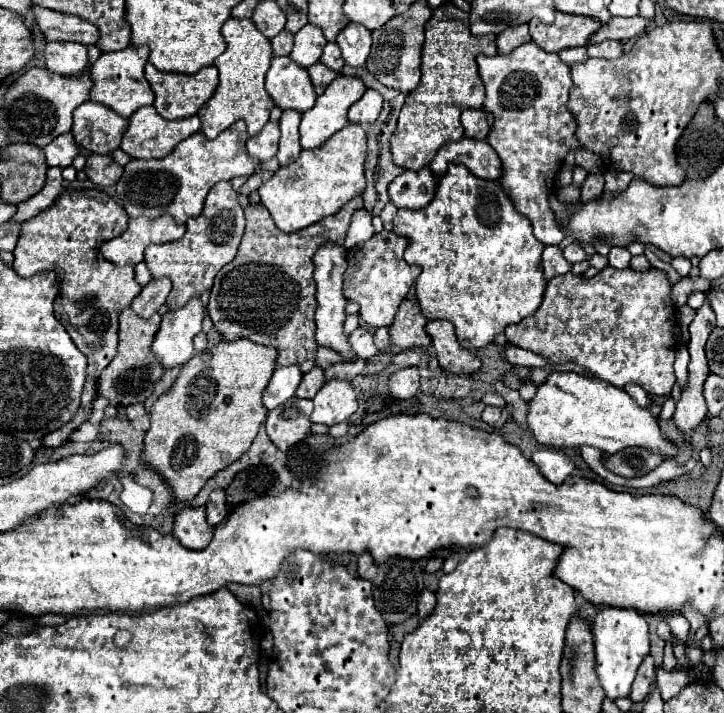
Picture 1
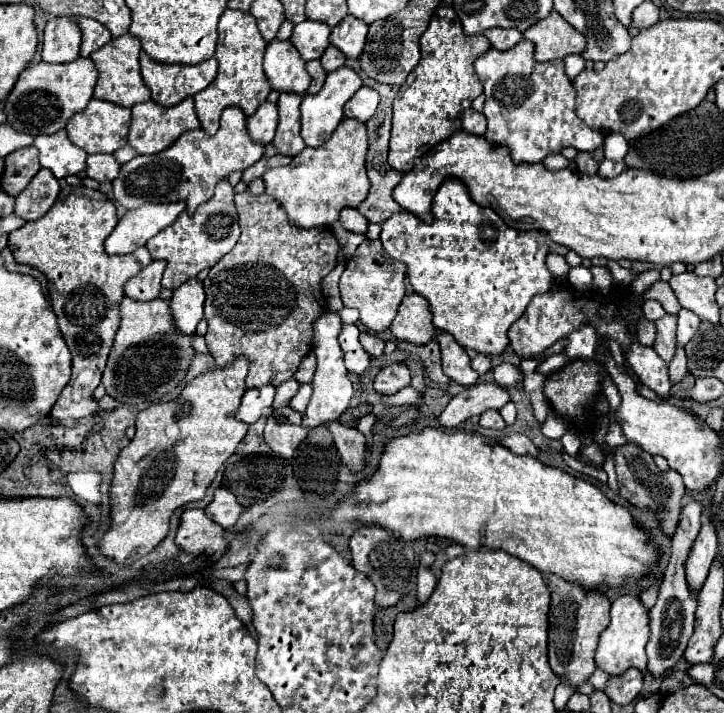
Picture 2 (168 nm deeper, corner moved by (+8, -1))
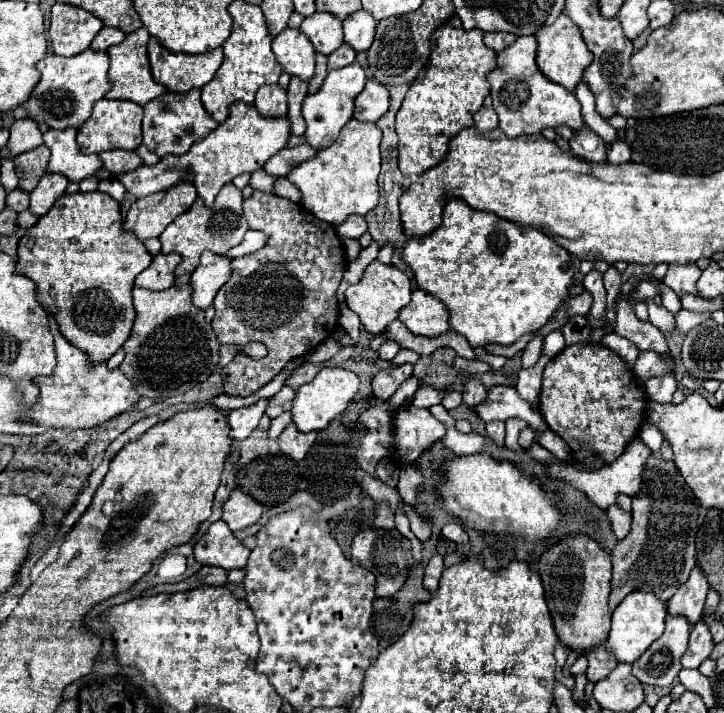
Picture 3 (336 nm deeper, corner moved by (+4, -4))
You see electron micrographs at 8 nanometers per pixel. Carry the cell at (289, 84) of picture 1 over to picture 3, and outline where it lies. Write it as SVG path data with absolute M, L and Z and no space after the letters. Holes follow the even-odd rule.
M285 28L279 36L273 38L273 54L279 66L289 74L301 80L311 80L315 70L315 52L309 40L301 30Z

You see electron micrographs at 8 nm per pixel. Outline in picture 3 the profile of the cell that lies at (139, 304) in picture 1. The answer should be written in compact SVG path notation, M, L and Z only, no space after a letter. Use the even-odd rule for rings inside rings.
M175 252L171 254L157 254L151 262L151 266L147 270L143 270L137 278L135 278L135 286L137 288L145 288L151 292L159 292L159 290L167 290L173 286L175 282L175 266L179 264L179 256Z

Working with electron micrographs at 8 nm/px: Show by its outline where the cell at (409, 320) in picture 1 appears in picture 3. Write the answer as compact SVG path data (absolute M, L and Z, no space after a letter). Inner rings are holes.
M413 290L411 302L399 312L399 322L403 322L413 334L433 338L449 330L449 312L429 292Z

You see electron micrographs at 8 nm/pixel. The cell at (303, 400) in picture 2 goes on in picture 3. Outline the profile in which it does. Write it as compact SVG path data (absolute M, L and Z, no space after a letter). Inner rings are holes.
M283 412L281 416L273 418L273 420L271 420L271 428L269 428L269 438L275 440L289 422L291 422L291 412Z

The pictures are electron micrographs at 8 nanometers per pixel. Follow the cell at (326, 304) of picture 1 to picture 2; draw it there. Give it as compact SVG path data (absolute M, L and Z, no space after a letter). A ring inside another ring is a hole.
M329 311L325 315L321 315L315 323L313 323L313 353L317 355L317 369L311 381L313 393L309 399L309 405L303 413L303 425L305 427L319 427L325 425L329 421L335 421L341 417L341 413L349 407L349 401L353 397L353 383L347 377L347 369L343 363L343 351L339 347L339 331L341 331L341 319L337 317L337 313Z

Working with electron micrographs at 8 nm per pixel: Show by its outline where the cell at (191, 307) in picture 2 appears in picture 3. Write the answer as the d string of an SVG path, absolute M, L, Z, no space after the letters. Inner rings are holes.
M203 252L201 264L191 274L191 288L193 288L193 304L199 310L207 310L213 304L217 290L225 284L225 270L219 264L229 264L229 258Z

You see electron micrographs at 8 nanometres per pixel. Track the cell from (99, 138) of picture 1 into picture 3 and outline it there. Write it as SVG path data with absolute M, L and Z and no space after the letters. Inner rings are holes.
M103 98L93 106L91 118L79 128L77 144L83 154L99 154L105 150L135 150L141 144L141 118L143 108L135 102Z

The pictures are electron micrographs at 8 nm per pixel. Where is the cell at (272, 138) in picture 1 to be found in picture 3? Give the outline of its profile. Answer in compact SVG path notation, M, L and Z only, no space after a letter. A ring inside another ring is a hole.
M265 86L259 88L255 96L255 108L265 118L283 118L287 114L287 92L281 86Z

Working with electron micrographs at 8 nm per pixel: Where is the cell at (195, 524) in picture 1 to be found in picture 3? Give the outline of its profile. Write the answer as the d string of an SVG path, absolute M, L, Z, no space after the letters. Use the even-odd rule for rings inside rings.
M217 520L199 538L193 548L195 560L205 566L219 566L223 570L245 568L249 558L249 548L243 546L223 520Z

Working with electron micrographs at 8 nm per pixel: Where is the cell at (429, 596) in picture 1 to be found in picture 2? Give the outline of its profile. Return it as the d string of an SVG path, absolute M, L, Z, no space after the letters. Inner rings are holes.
M419 567L419 577L417 577L417 599L419 599L419 603L425 603L431 597L435 585L437 585L435 573L429 567Z

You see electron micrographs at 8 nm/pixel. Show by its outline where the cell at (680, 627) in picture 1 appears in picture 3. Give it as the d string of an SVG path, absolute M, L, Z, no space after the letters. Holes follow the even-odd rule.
M667 612L665 632L633 664L633 676L641 684L671 686L681 672L681 656L687 652L691 624L685 616Z

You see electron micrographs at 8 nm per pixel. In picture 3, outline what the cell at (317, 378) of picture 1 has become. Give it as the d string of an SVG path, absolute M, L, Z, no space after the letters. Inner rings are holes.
M283 386L271 400L269 400L269 410L265 412L269 418L277 418L281 412L289 410L295 400L295 390L289 386Z

